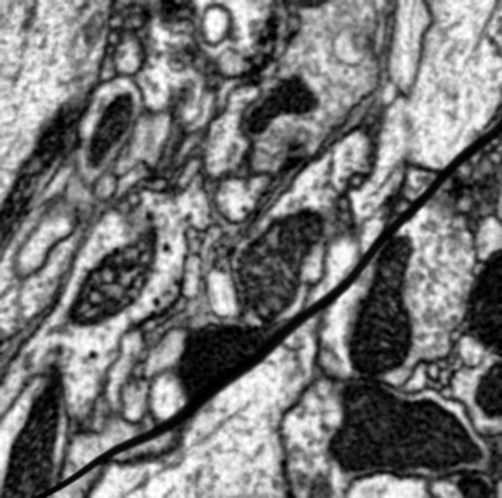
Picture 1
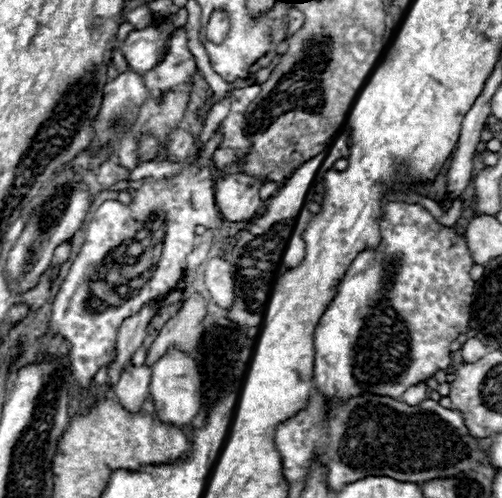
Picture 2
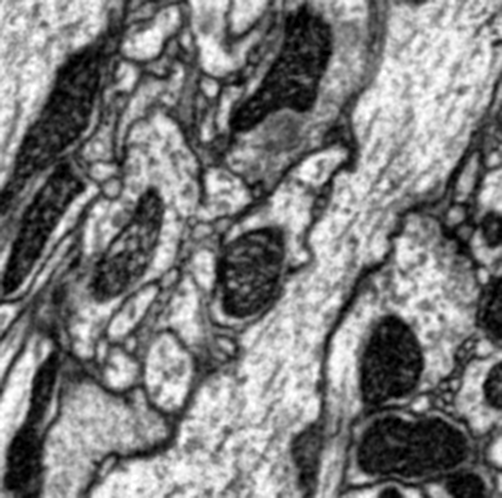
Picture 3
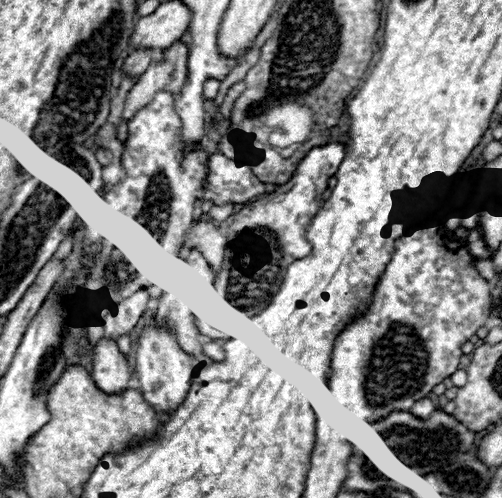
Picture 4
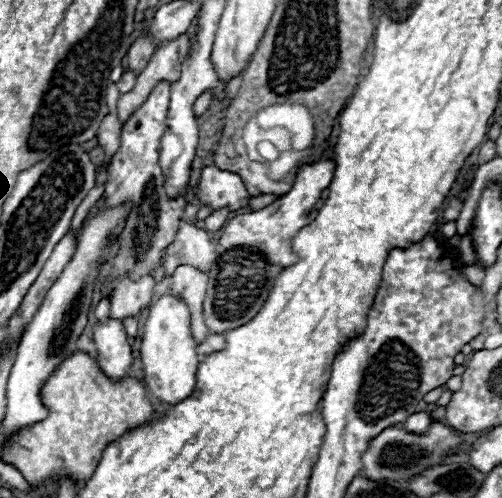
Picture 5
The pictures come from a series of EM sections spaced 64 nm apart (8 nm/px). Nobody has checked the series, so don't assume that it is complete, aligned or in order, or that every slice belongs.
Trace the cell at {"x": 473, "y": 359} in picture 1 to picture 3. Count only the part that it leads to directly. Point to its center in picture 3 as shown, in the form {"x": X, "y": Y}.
{"x": 482, "y": 349}

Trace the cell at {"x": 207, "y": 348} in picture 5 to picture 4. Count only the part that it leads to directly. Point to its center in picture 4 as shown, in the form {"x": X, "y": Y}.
{"x": 214, "y": 352}

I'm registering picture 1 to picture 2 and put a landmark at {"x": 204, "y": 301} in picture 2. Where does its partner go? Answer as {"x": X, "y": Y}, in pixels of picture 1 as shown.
{"x": 203, "y": 308}

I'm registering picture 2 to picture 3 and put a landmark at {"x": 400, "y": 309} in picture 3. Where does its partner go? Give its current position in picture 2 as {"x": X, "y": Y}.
{"x": 392, "y": 305}

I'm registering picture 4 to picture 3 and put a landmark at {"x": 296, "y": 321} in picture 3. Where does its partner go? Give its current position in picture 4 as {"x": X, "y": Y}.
{"x": 301, "y": 315}

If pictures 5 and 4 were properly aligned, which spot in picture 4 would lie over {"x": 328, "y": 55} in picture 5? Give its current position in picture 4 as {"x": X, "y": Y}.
{"x": 332, "y": 50}

